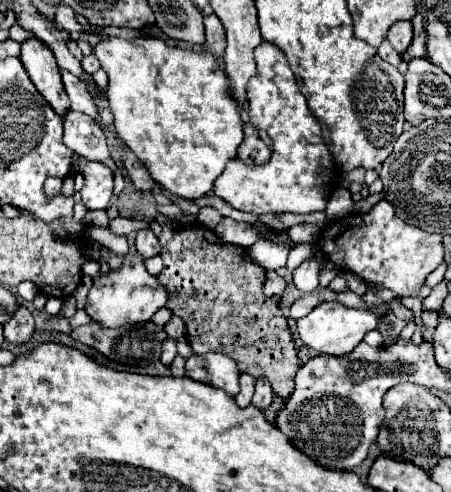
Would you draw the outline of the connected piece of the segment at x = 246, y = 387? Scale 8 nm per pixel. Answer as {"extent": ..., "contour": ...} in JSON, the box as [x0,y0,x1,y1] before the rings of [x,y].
{"extent":[234,373,256,407],"contour":[[[248,373],[240,375],[240,393],[234,397],[240,407],[248,407],[250,405],[252,395],[254,395],[254,381],[256,379],[252,375],[248,375]]]}

